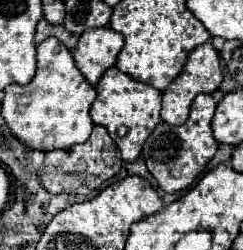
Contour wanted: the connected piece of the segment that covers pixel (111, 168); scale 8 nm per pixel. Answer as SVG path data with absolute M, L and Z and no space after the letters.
M95 125L91 137L85 143L73 145L69 149L49 151L47 157L45 157L43 167L39 169L39 181L49 193L89 195L89 193L97 191L107 179L115 177L121 169L121 163L123 163L123 159L119 155L119 149L113 143L113 139L109 137L109 133L105 131L105 127Z

